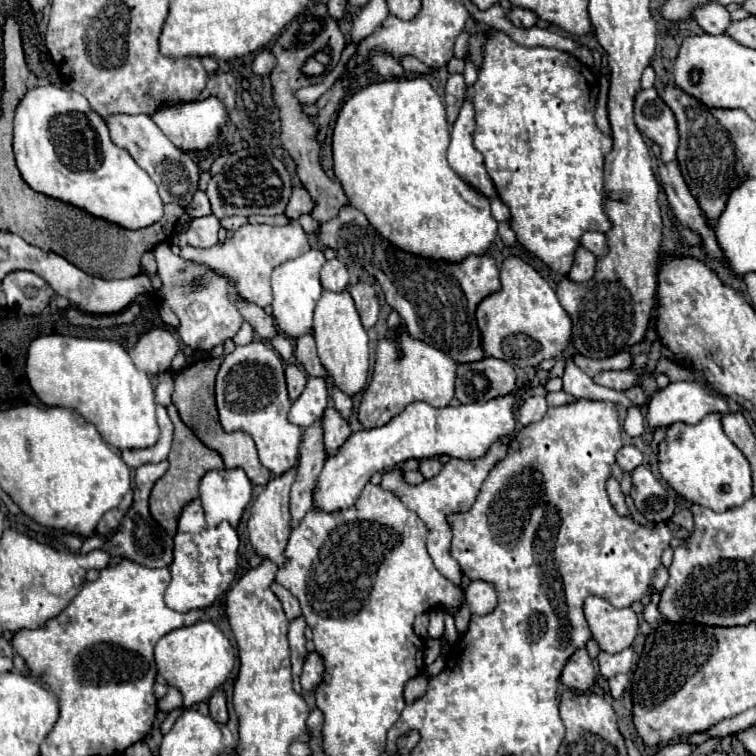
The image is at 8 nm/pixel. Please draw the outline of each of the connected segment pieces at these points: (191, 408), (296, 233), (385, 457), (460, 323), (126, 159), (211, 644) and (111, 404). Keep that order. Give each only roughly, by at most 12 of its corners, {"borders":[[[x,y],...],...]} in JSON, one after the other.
{"borders":[[[221,358],[175,374],[173,404],[183,424],[227,470],[265,486],[271,472],[245,432],[229,434],[215,408]],[[245,224],[185,260],[233,280],[263,308],[273,268],[311,248],[301,224]],[[519,392],[485,404],[413,402],[353,432],[313,488],[351,508],[375,472],[409,458],[483,456],[515,434]],[[349,204],[319,246],[361,264],[411,338],[459,364],[485,356],[475,310],[491,256],[451,264],[383,240]],[[29,90],[23,180],[129,230],[163,200],[87,98]],[[213,622],[165,634],[157,672],[182,706],[165,735],[191,704],[207,700],[235,664],[231,642]],[[39,336],[27,380],[119,450],[159,440],[153,384],[111,340]]]}

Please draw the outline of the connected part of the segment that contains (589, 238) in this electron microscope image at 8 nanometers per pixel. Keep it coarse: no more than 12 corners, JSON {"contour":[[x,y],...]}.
{"contour":[[585,232],[583,244],[595,256],[603,256],[605,234]]}

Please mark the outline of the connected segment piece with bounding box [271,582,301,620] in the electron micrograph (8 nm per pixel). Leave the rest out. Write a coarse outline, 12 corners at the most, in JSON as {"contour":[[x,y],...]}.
{"contour":[[281,584],[271,590],[281,600],[289,620],[301,614],[299,600]]}

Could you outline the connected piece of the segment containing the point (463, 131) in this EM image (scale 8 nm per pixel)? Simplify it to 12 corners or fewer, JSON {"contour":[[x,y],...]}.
{"contour":[[465,100],[447,160],[473,188],[493,198],[495,186],[473,146],[473,102]]}

